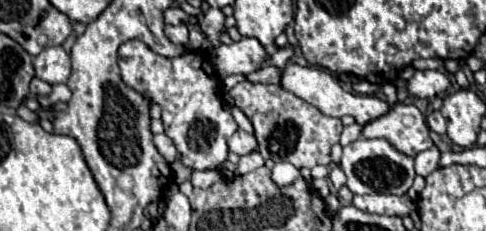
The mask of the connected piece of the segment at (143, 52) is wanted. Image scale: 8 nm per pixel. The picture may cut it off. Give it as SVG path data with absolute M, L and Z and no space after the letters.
M127 40L119 46L119 68L123 80L147 94L163 108L165 134L175 142L181 162L195 170L221 168L227 160L227 138L237 130L231 112L223 106L221 80L211 70L205 52L187 52L179 58L163 58L149 50L141 40Z

